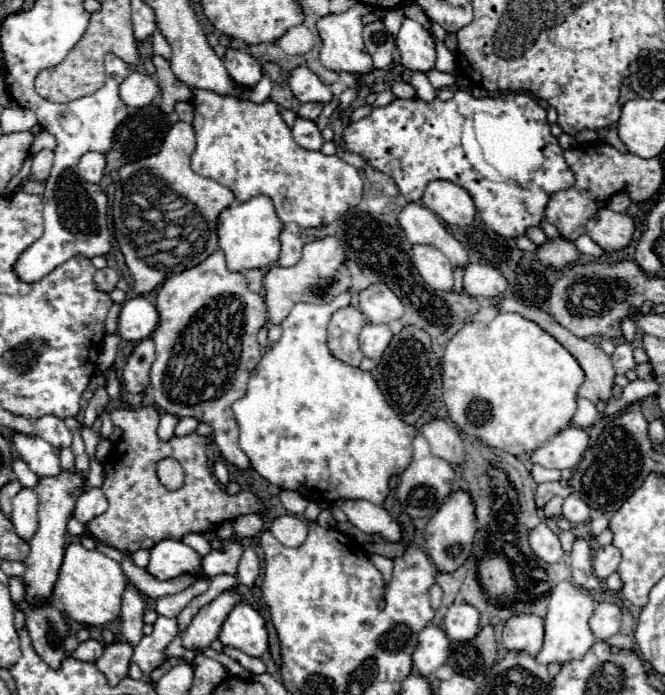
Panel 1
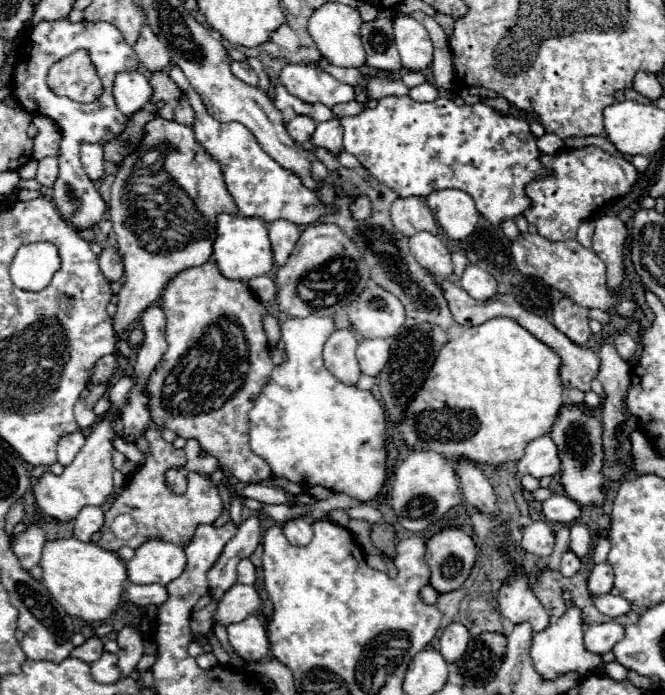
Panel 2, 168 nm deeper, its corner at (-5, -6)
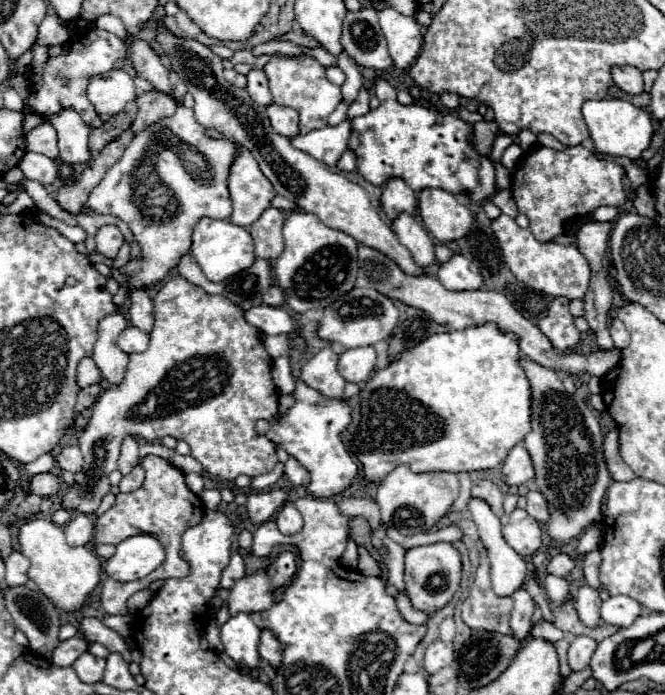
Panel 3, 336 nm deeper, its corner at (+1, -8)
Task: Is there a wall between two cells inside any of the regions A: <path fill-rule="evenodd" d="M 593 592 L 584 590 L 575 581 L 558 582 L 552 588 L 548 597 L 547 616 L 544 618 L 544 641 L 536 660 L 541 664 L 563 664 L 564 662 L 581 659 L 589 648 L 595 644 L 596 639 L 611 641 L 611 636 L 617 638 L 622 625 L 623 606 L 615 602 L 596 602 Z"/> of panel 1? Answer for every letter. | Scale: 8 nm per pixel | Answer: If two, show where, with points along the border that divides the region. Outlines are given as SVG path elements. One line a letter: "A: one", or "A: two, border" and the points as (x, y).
A: two, border (598, 603), (594, 609), (594, 614), (589, 619), (590, 630), (596, 638)

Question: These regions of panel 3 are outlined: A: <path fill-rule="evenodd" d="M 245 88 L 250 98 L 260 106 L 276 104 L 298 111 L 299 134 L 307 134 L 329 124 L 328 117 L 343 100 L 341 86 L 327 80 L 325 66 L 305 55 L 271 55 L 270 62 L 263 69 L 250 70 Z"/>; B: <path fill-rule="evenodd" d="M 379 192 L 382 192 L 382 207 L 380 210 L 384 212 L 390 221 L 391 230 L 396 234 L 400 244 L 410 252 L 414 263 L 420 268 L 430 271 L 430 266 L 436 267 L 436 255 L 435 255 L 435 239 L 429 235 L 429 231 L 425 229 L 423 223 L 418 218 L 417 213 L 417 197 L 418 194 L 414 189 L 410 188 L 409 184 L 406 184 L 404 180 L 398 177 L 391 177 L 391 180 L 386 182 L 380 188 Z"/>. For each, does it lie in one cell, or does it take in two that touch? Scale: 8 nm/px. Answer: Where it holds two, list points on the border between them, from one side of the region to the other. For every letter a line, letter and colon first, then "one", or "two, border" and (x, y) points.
A: two, border (263, 69), (270, 95), (275, 103)
B: two, border (417, 216), (402, 212), (390, 222)

